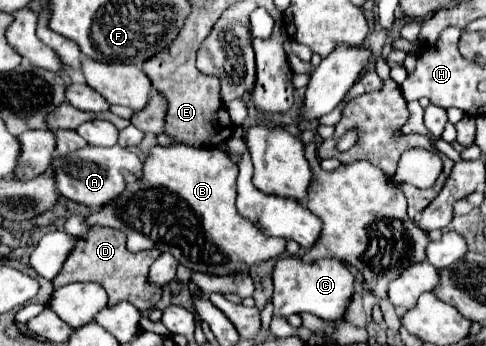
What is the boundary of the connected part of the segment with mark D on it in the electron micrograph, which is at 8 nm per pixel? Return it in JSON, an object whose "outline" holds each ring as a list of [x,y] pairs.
{"outline":[[[92,226],[88,236],[78,238],[76,246],[72,248],[68,260],[64,262],[64,268],[54,278],[54,288],[66,286],[70,282],[96,282],[106,292],[110,302],[126,300],[134,304],[142,314],[154,308],[154,304],[160,300],[162,290],[156,286],[150,286],[146,282],[150,264],[160,256],[156,250],[144,250],[144,252],[128,252],[126,250],[126,236],[122,232],[116,232],[114,228],[104,226]]]}

